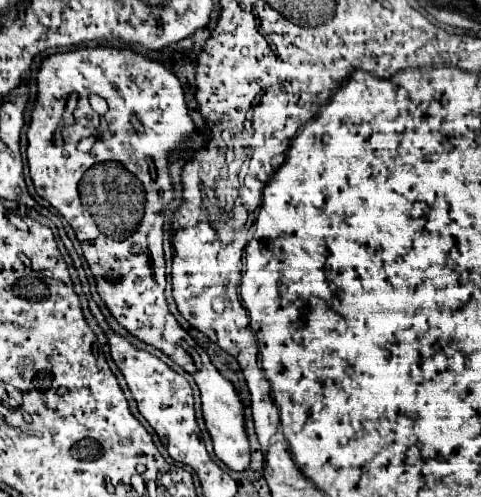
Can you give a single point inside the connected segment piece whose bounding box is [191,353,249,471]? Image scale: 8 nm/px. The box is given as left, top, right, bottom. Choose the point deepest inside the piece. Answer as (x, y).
(222, 411)

